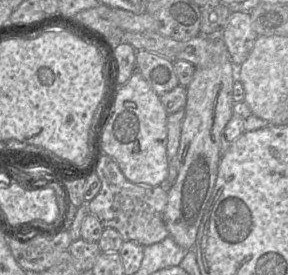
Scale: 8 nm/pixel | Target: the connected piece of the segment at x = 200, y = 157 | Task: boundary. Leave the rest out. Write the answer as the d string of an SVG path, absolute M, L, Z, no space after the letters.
M220 31L207 36L215 42L216 63L208 68L197 68L186 87L187 102L183 109L180 143L177 151L177 177L168 188L164 222L172 238L180 247L193 248L202 219L211 206L218 167L224 153L222 135L233 116L233 85L237 66L233 63Z

